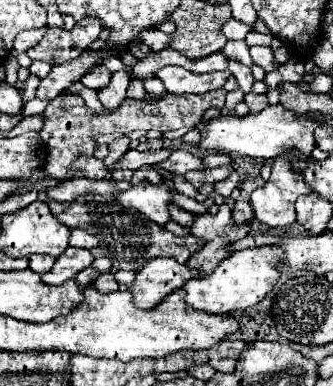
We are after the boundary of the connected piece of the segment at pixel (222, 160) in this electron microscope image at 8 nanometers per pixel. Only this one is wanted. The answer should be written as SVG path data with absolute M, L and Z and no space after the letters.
M208 154L208 156L204 158L204 164L206 164L208 168L226 166L230 163L231 159L228 154Z

